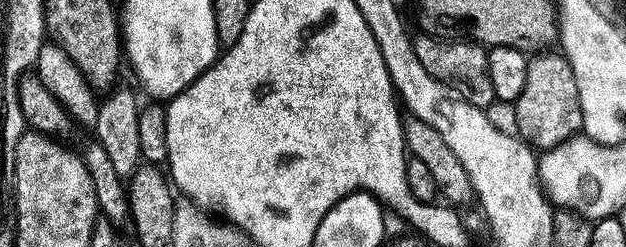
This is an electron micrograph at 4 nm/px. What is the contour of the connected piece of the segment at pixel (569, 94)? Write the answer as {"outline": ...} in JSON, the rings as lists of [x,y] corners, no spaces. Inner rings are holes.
{"outline":[[[543,53],[540,59],[530,60],[528,80],[513,107],[518,134],[524,142],[543,153],[567,143],[583,131],[581,98],[574,73],[562,54],[551,54],[555,53]]]}

